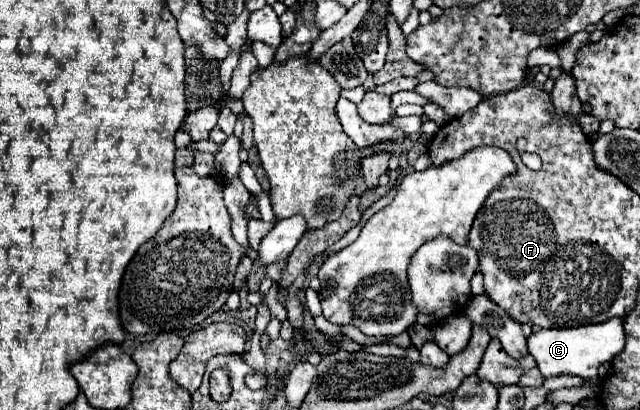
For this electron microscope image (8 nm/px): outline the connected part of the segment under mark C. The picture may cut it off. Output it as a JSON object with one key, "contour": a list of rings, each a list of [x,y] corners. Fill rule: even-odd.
{"contour":[[[622,319],[570,329],[540,329],[528,337],[526,345],[544,379],[556,377],[560,373],[578,375],[582,379],[598,379],[598,367],[606,361],[612,361],[612,357],[624,349]]]}

